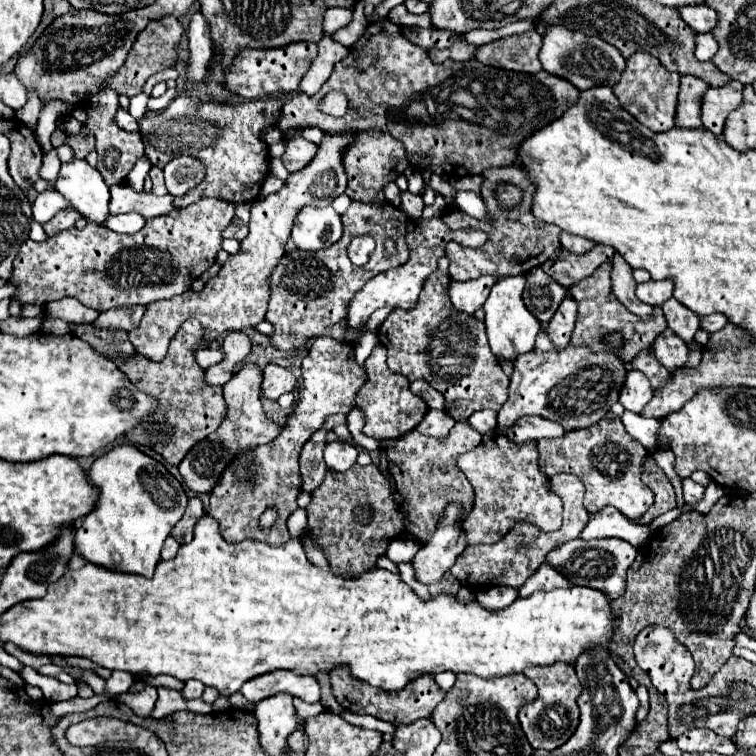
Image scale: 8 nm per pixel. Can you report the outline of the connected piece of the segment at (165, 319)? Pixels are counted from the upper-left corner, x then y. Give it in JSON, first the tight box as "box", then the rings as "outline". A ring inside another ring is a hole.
{"box":[128,135,354,361],"outline":[[[354,135],[324,137],[316,157],[308,167],[290,175],[288,183],[278,193],[272,193],[270,197],[258,199],[254,203],[250,217],[250,235],[240,243],[240,251],[222,265],[218,277],[206,283],[206,289],[202,293],[186,291],[184,295],[150,303],[140,325],[128,333],[130,343],[136,347],[136,351],[144,357],[160,361],[166,355],[170,339],[186,319],[200,321],[206,345],[210,345],[224,333],[256,327],[266,315],[266,307],[270,301],[270,273],[276,269],[278,261],[286,253],[286,241],[290,237],[298,209],[302,209],[302,205],[326,207],[344,193],[346,173],[342,167],[342,151],[352,141]]]}

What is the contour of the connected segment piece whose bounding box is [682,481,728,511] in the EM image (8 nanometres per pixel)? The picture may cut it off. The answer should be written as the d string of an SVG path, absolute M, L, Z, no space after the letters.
M712 481L712 483L708 485L706 495L704 495L704 499L700 501L700 505L684 505L682 511L708 511L710 505L712 505L714 501L718 501L718 497L724 497L726 493L728 493L726 487L722 487L722 485L718 485L718 483Z

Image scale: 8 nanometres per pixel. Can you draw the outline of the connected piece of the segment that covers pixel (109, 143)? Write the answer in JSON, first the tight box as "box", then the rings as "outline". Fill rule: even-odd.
{"box":[86,89,144,187],"outline":[[[102,89],[92,97],[92,107],[86,109],[86,127],[96,135],[96,153],[98,153],[98,171],[102,173],[104,181],[112,187],[118,183],[124,183],[128,173],[132,171],[136,159],[144,153],[144,143],[140,133],[130,133],[124,131],[116,125],[116,111],[118,111],[118,93],[114,89]]]}

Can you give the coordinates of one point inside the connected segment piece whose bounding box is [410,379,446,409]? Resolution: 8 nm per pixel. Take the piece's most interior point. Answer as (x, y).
(423, 388)

